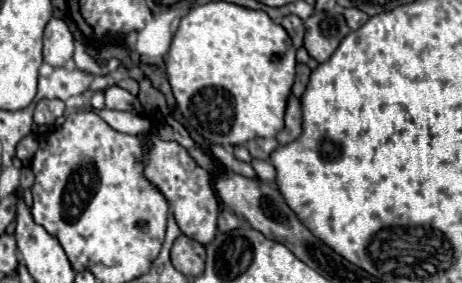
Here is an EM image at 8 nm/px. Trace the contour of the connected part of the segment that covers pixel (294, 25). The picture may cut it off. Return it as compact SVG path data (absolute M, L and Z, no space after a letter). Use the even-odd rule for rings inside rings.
M286 16L282 20L282 26L290 34L294 48L300 48L302 46L302 38L304 38L304 24L302 24L302 20L298 16Z

